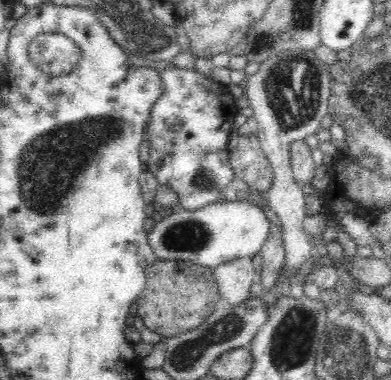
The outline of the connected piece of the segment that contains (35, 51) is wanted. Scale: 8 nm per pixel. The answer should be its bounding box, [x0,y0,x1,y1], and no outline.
[27,33,81,76]

